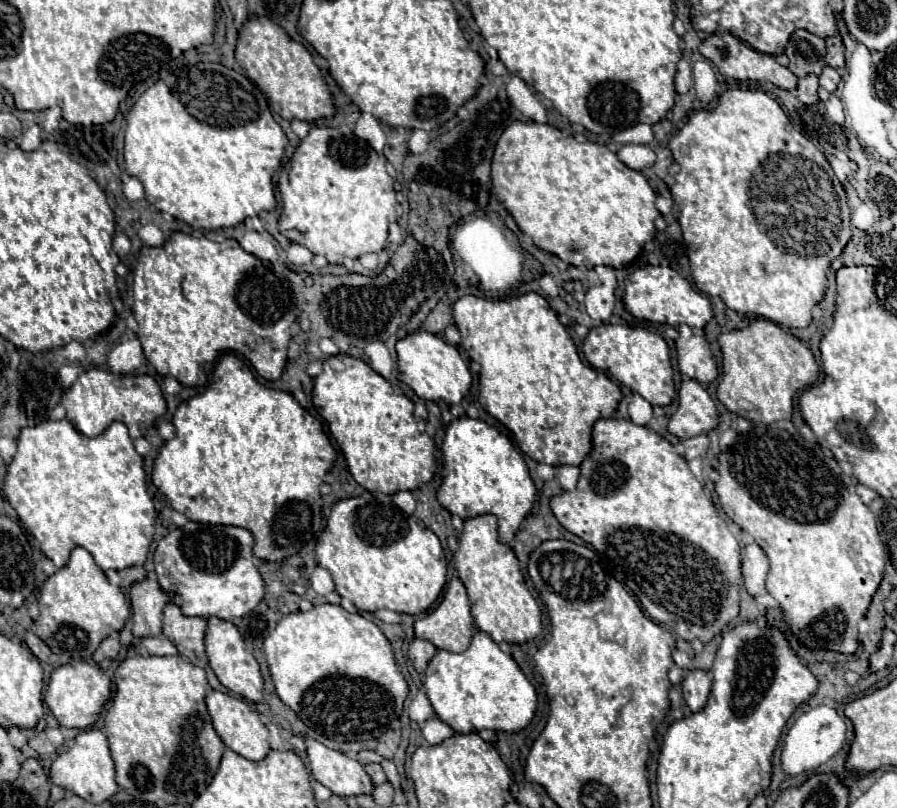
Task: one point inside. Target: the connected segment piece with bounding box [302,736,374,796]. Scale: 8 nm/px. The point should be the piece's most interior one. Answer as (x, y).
(345, 776)

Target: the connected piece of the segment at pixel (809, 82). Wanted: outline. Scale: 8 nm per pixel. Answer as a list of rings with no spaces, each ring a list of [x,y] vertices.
[[[808,74],[804,78],[798,78],[798,86],[796,86],[796,96],[802,104],[810,106],[810,104],[816,104],[818,102],[818,76],[814,74]]]

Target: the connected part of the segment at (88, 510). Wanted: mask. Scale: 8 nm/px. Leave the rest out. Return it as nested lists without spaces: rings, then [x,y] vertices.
[[[48,420],[48,422],[42,422],[38,426],[32,426],[32,428],[22,428],[20,430],[20,436],[18,436],[18,452],[14,456],[14,460],[8,464],[8,472],[6,472],[6,484],[4,484],[4,496],[6,500],[10,502],[10,506],[16,510],[18,514],[20,524],[27,530],[40,544],[40,550],[54,562],[56,568],[62,568],[66,562],[68,562],[68,556],[70,556],[70,550],[76,548],[76,546],[82,546],[86,548],[94,562],[102,568],[102,570],[124,570],[124,568],[130,568],[130,566],[140,566],[144,564],[146,556],[148,556],[148,550],[150,550],[150,544],[152,544],[152,536],[154,536],[154,524],[156,524],[156,510],[154,510],[154,504],[152,504],[152,498],[148,496],[148,488],[146,488],[146,472],[144,472],[144,466],[142,466],[142,456],[134,450],[132,446],[132,440],[128,436],[128,428],[122,424],[122,422],[112,422],[98,438],[88,438],[88,436],[82,436],[68,420]]]

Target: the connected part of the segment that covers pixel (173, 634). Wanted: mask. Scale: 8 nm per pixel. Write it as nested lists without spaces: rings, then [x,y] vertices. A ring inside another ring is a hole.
[[[172,602],[164,608],[162,632],[176,646],[180,656],[186,656],[190,662],[204,660],[204,618],[188,618],[182,616],[180,608]]]

